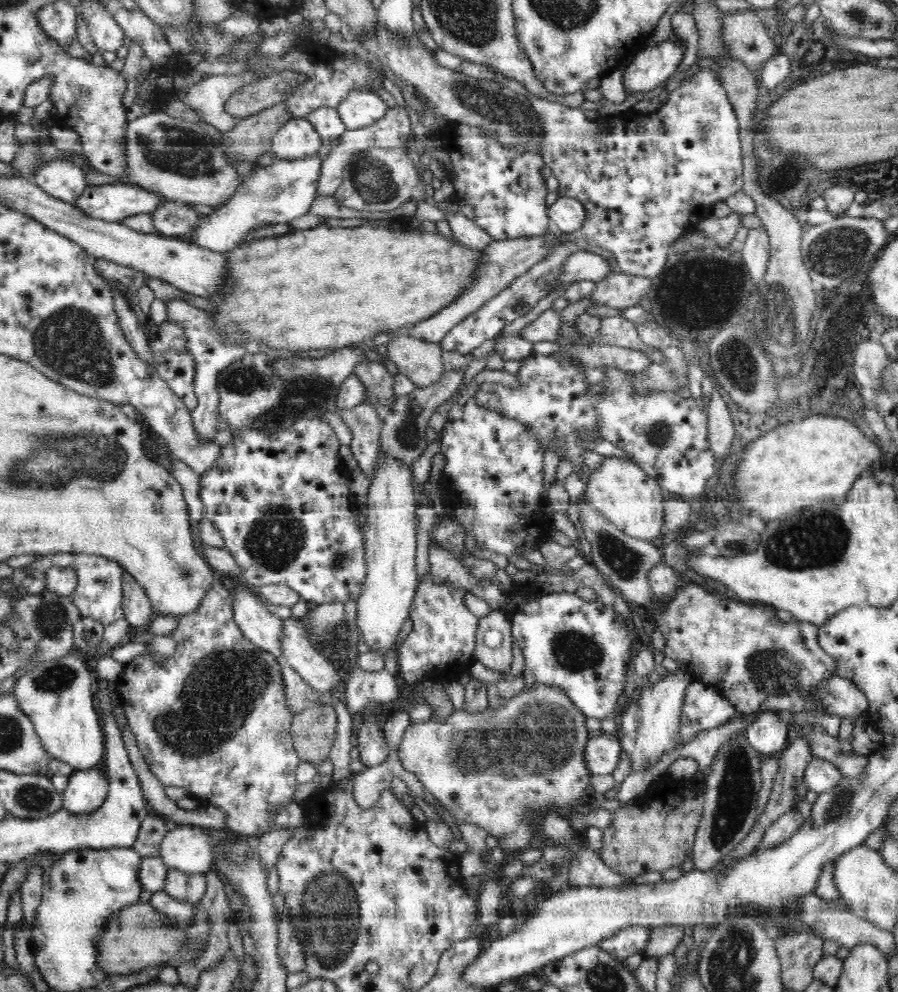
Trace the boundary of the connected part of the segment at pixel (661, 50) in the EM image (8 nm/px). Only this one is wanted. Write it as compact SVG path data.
M676 35L670 40L660 42L658 46L650 46L635 55L635 59L623 69L623 86L626 92L635 94L654 90L664 84L680 66L684 58L685 48L677 41Z

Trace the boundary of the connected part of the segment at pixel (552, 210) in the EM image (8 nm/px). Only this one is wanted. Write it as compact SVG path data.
M564 195L549 206L547 213L551 224L567 234L582 228L586 218L584 204L574 197Z

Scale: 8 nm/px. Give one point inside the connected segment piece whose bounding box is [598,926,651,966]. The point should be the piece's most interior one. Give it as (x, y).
(630, 941)

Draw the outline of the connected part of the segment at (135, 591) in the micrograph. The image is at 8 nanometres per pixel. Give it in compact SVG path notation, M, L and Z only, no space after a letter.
M126 571L123 576L123 616L128 621L133 631L140 628L147 628L148 624L156 617L152 611L150 598L146 592L136 583L133 576Z

